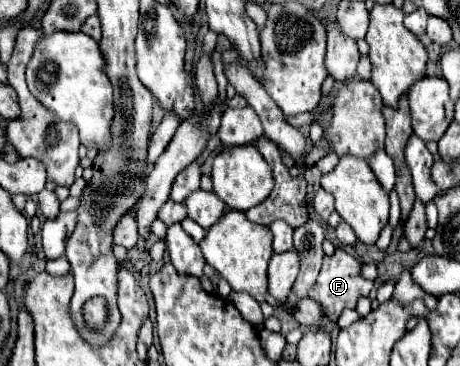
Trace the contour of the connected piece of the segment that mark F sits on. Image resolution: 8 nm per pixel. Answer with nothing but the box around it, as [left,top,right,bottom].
[309,249,374,323]

